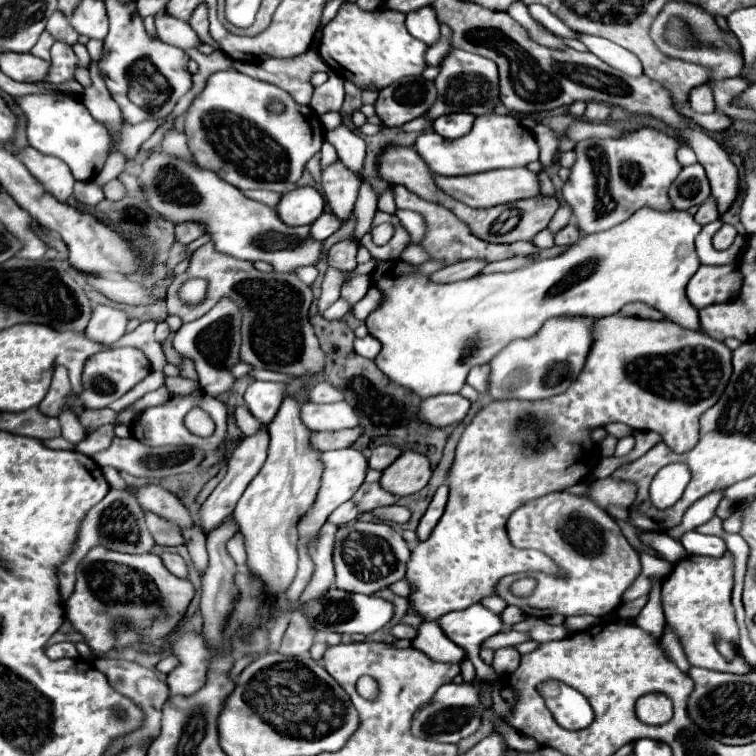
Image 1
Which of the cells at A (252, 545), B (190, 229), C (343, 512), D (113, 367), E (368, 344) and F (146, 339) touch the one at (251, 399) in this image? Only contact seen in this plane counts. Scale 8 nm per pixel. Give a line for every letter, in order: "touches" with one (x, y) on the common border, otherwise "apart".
A: touches (277, 410)
B: apart
C: apart
D: apart
E: apart
F: apart

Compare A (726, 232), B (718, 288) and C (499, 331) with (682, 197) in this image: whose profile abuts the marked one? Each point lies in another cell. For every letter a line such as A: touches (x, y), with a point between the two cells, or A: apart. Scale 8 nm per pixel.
A: apart
B: apart
C: touches (680, 209)

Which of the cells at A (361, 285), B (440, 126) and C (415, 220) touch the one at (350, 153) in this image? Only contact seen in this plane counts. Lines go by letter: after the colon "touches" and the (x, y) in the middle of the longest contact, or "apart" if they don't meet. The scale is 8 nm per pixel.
A: apart
B: apart
C: apart

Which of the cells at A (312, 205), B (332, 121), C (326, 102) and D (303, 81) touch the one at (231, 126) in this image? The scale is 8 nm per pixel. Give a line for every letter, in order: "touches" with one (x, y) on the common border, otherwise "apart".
A: touches (289, 190)
B: touches (321, 123)
C: touches (313, 110)
D: touches (270, 83)

